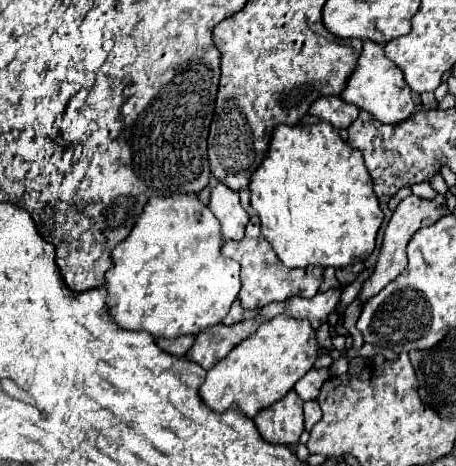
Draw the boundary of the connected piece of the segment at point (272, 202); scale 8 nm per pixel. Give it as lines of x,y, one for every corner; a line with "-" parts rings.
330,122
276,126
274,138
270,138
270,150
252,174
248,190
250,208
262,224
262,236
288,268
306,268
308,264
342,268
354,260
366,260
374,252
384,214
372,190
372,178
364,166
362,152
350,148

